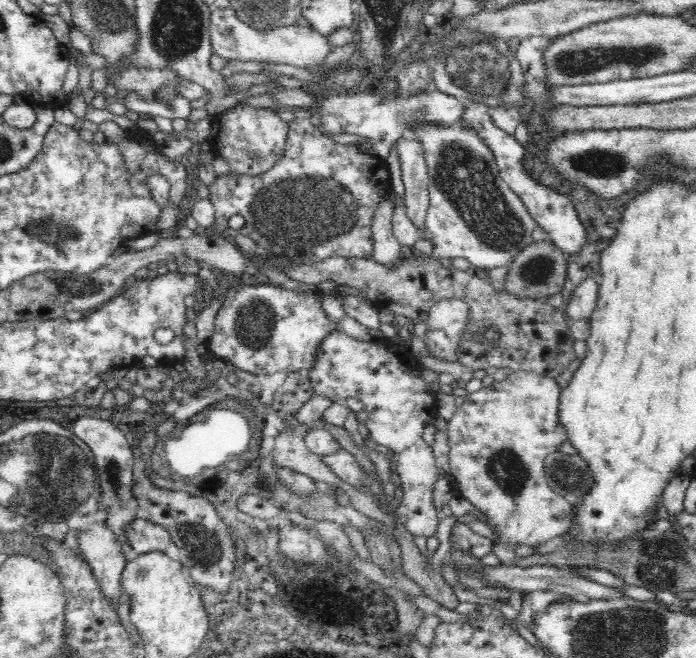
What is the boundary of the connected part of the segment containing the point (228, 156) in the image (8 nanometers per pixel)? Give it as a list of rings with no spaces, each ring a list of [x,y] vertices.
[[[234,105],[223,113],[213,115],[207,141],[217,156],[230,166],[230,172],[256,177],[270,170],[282,158],[285,150],[289,122],[282,120],[278,110]]]

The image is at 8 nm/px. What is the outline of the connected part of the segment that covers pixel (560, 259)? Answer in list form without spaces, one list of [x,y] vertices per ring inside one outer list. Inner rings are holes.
[[[535,241],[524,248],[511,262],[505,290],[520,298],[544,300],[563,289],[568,270],[568,256],[551,241]]]

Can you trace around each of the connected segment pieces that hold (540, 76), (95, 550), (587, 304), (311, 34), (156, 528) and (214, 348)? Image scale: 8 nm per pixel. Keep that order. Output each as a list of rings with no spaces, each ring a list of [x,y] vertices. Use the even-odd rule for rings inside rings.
[[[529,36],[520,40],[520,44],[516,50],[517,58],[521,62],[522,70],[531,74],[536,80],[546,83],[546,86],[549,87],[546,81],[546,72],[548,72],[548,67],[546,67],[546,59],[544,59],[544,52],[546,48],[550,48],[550,44],[554,42],[554,37],[547,36]]]
[[[102,520],[94,522],[87,531],[79,530],[77,539],[81,554],[92,567],[92,573],[100,583],[100,589],[110,598],[112,607],[117,610],[123,590],[121,574],[129,557],[122,553],[122,545],[116,533],[112,533],[106,521]]]
[[[586,278],[564,304],[563,311],[570,322],[590,320],[599,297],[599,285],[594,278]]]
[[[214,7],[212,9],[210,40],[214,55],[221,56],[224,59],[243,60],[244,62],[253,60],[256,62],[292,64],[302,67],[312,67],[320,64],[329,55],[332,46],[328,41],[328,36],[322,36],[318,31],[312,30],[311,27],[298,25],[298,23],[274,27],[267,31],[258,31],[258,28],[252,27],[246,21],[240,20],[240,17],[236,15],[236,11],[232,7]]]
[[[143,514],[126,525],[125,534],[134,556],[154,551],[164,553],[172,542],[171,534],[165,527],[152,523]]]
[[[232,282],[224,292],[224,304],[216,312],[214,333],[206,346],[214,358],[234,364],[241,372],[257,375],[287,371],[290,374],[301,368],[311,369],[322,340],[337,330],[337,324],[322,309],[323,301],[324,296],[319,291],[296,292],[269,283],[253,286]]]

